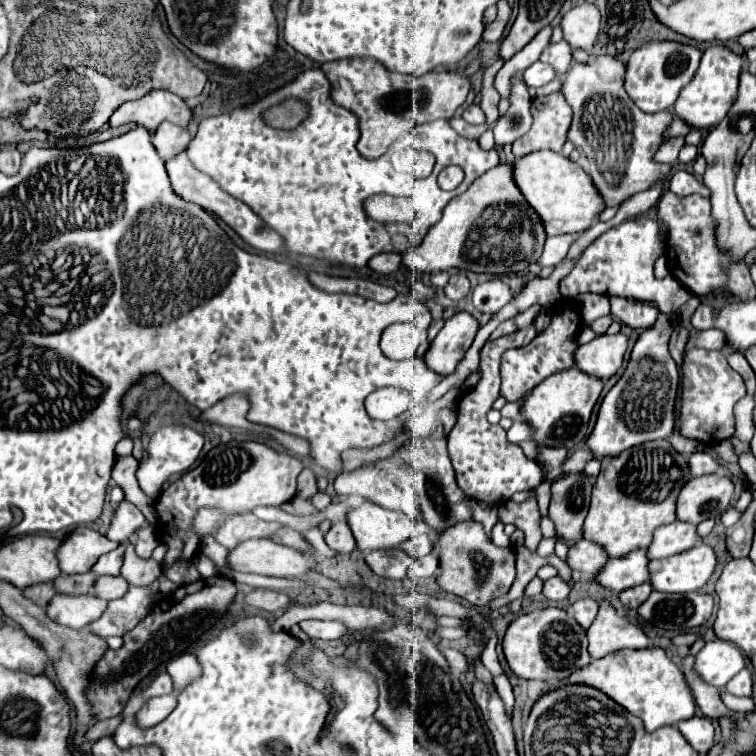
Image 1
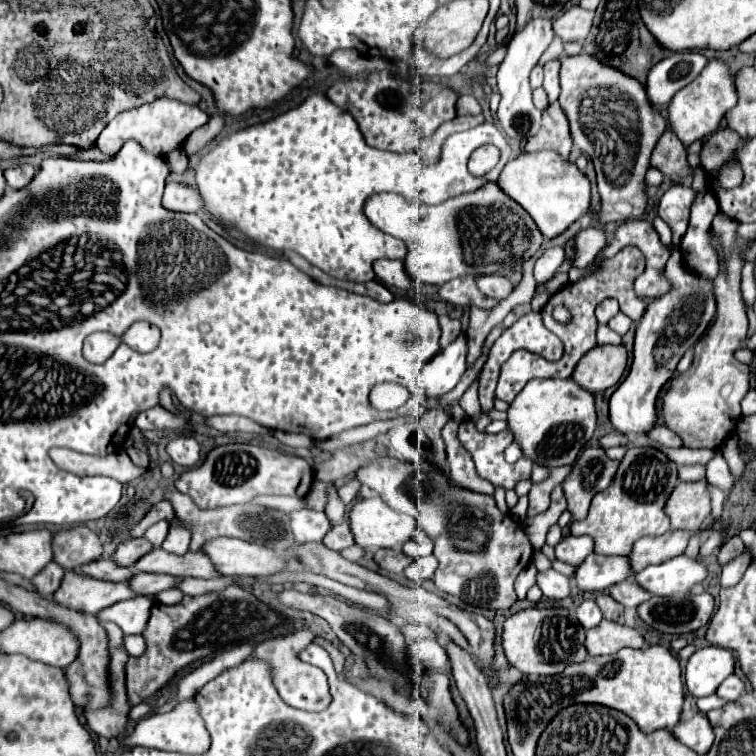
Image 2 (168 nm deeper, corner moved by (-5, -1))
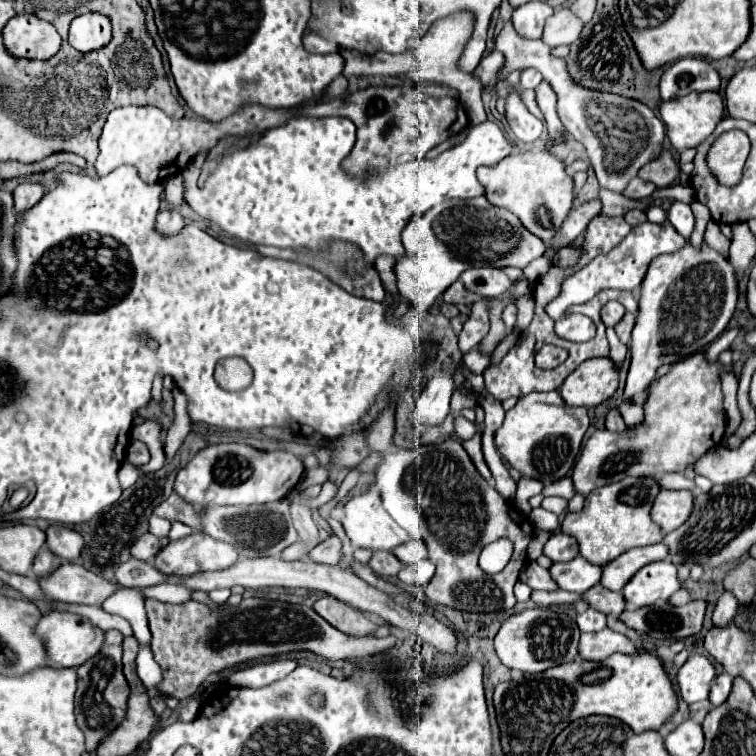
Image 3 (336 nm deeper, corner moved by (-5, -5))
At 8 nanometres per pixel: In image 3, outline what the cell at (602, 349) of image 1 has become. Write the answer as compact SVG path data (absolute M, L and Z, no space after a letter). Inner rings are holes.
M592 357L564 379L562 399L572 407L596 407L618 389L618 367L610 357Z

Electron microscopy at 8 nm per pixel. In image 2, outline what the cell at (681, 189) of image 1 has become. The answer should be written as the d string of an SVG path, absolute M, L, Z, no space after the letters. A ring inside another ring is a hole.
M674 185L660 199L658 215L672 229L672 245L680 245L680 239L688 229L688 215L690 215L690 205L694 197L696 197L694 189L684 185Z

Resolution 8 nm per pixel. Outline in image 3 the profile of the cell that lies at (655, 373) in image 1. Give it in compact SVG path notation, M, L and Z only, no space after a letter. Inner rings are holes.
M690 243L682 247L682 251L676 251L676 255L660 255L652 261L652 267L648 269L648 275L642 283L640 291L640 311L636 317L636 325L632 331L630 341L630 353L632 363L628 369L626 389L624 389L624 401L634 401L636 395L646 395L650 383L656 379L656 371L664 363L676 363L678 359L684 359L686 355L696 353L696 349L708 347L728 325L734 307L738 299L738 285L734 279L734 269L728 259L724 259L718 251L710 247L702 247L696 251Z

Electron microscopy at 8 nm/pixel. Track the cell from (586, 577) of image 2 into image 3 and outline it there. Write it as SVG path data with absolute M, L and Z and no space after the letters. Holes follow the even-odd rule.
M576 557L566 563L554 563L550 567L550 573L560 589L584 595L588 589L600 583L602 567L588 563L584 557Z

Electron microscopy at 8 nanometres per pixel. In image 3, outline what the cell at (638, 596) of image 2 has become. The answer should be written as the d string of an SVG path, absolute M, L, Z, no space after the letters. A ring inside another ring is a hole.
M596 585L596 587L592 587L592 591L584 593L584 601L592 609L598 609L602 613L612 613L612 615L620 615L626 609L624 595L616 593L616 591L608 591L602 585Z

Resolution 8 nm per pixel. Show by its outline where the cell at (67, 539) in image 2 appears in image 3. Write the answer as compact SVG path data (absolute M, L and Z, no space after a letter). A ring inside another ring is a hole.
M52 525L52 527L48 527L46 535L48 535L48 541L46 541L48 549L54 555L58 555L60 559L70 563L80 557L82 547L84 547L84 539L74 529L68 529L62 525Z

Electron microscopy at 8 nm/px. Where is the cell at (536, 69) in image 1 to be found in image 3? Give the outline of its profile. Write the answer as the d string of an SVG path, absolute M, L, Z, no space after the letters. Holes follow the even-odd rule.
M526 69L520 77L520 87L522 89L536 89L540 81L542 81L542 75L536 69Z

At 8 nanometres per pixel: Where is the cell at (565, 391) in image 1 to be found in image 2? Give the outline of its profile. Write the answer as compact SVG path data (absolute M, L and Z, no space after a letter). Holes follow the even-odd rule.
M532 379L518 393L518 397L510 403L506 423L508 423L508 429L514 435L514 443L520 445L524 457L532 459L534 465L542 465L542 467L548 467L548 469L572 465L576 461L578 453L592 439L592 433L594 433L594 427L596 427L594 395L580 389L572 379Z

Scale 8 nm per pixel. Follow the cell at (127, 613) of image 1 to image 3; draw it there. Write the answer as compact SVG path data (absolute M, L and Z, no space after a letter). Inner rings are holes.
M118 591L118 595L112 595L102 603L102 609L106 613L124 617L130 623L134 637L140 643L150 643L150 629L148 629L144 599L140 599L136 591Z

